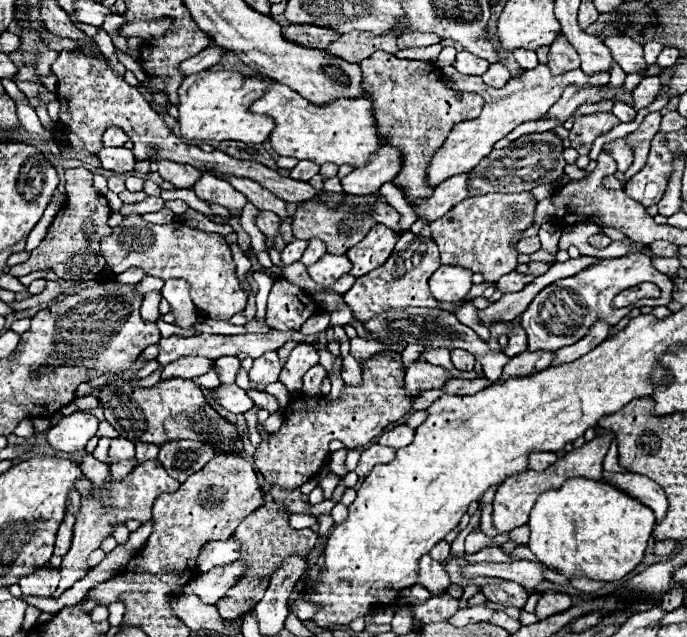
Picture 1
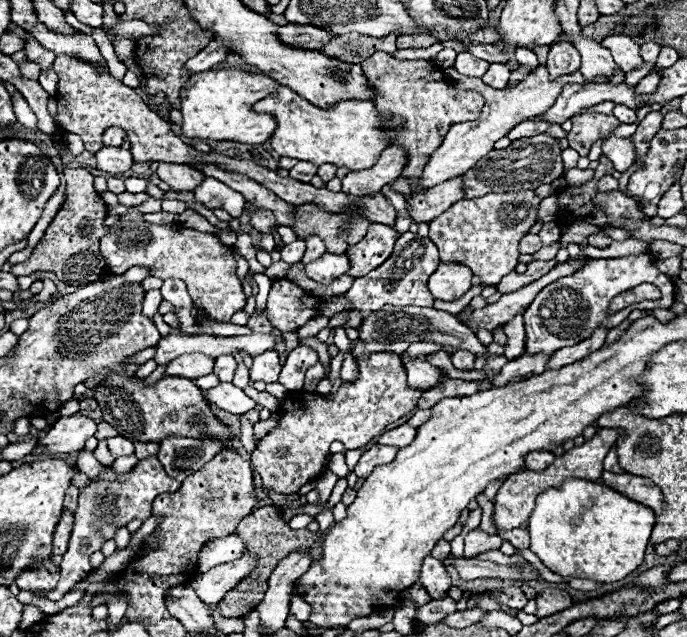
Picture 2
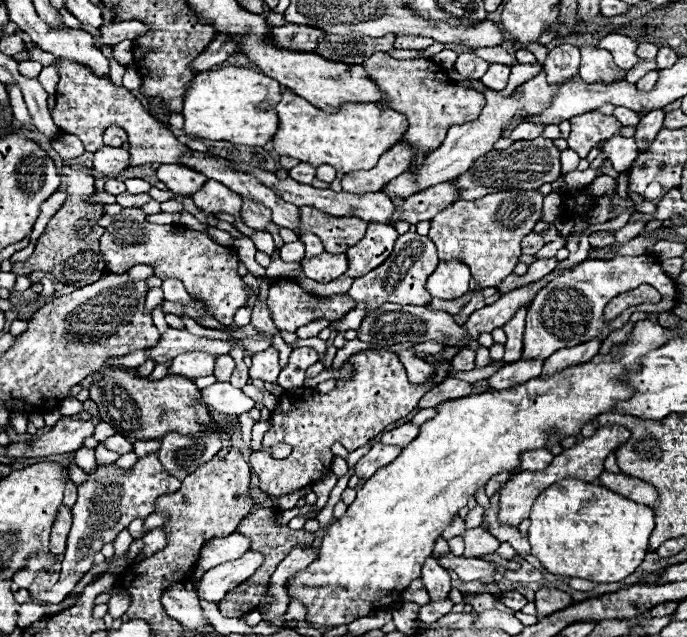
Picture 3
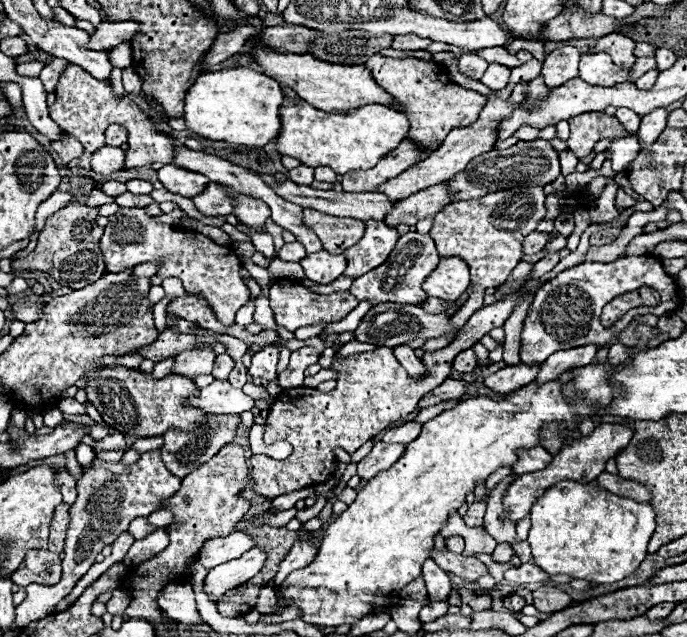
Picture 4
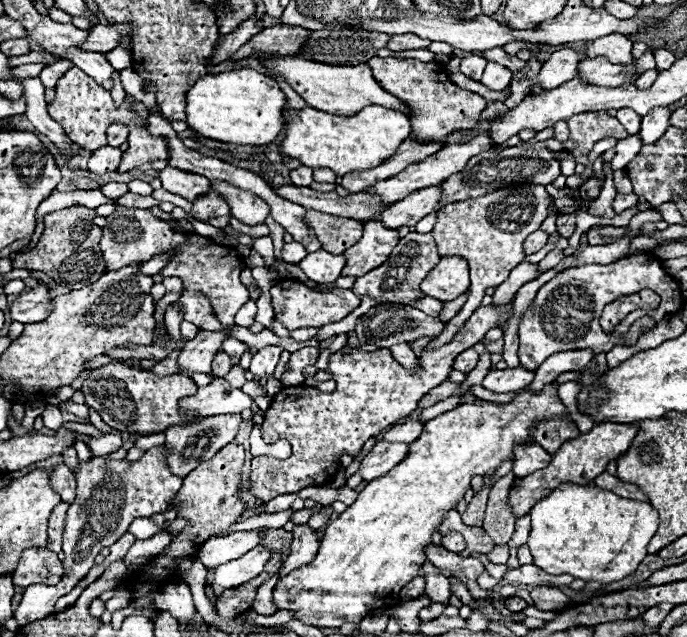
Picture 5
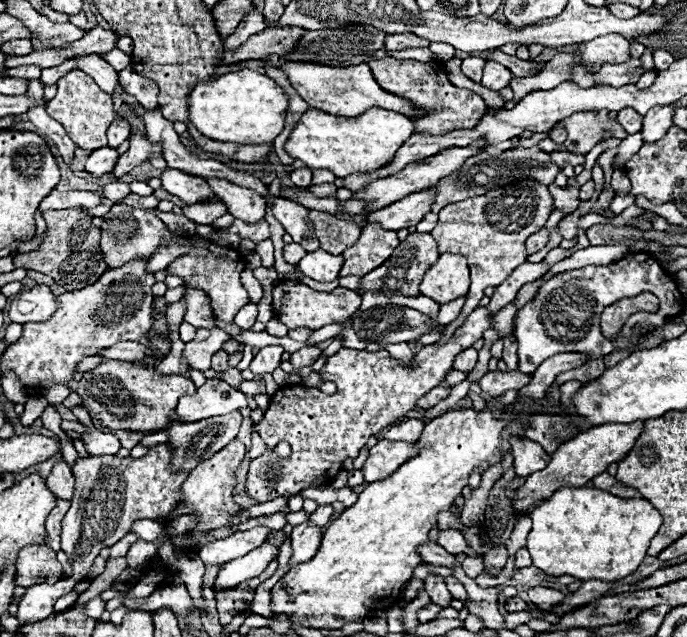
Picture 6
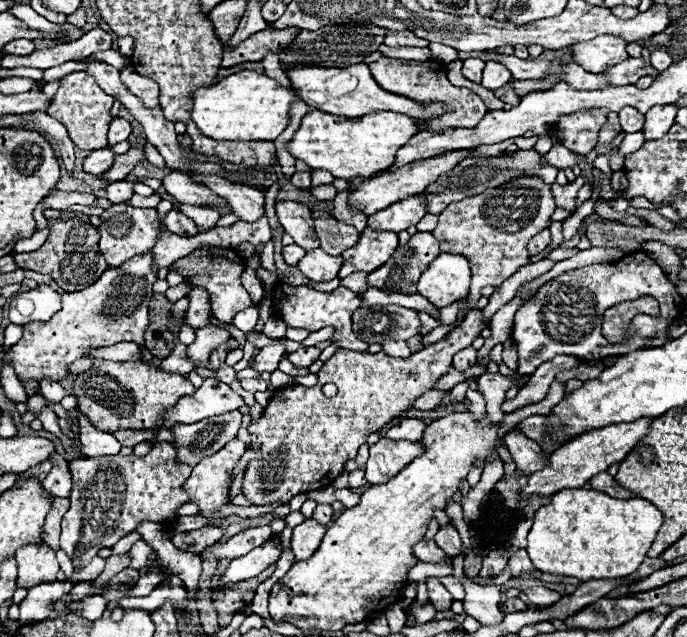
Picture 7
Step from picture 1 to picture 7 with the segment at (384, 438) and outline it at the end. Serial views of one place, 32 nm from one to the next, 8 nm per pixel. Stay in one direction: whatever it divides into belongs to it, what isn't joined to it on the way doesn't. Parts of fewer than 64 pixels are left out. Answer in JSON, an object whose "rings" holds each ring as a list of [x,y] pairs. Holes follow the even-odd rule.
{"rings":[[[408,418],[402,420],[400,424],[392,426],[386,434],[386,438],[390,440],[410,440],[410,442],[418,442],[424,436],[426,430],[426,422],[418,420],[418,418]]]}

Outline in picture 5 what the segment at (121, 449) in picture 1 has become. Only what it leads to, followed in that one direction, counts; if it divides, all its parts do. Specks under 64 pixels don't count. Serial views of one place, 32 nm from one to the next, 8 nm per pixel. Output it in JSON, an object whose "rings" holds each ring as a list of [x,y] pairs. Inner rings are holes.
{"rings":[[[116,434],[90,437],[90,440],[88,440],[88,448],[90,448],[93,456],[103,456],[122,448],[122,440]]]}

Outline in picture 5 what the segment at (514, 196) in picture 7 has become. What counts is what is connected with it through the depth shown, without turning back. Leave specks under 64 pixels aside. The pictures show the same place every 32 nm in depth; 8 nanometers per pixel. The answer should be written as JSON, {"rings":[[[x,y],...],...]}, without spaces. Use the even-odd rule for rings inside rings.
{"rings":[[[518,184],[514,188],[502,188],[496,192],[490,192],[486,196],[478,198],[468,198],[464,202],[454,202],[446,204],[436,212],[438,222],[432,230],[432,236],[436,238],[438,252],[440,254],[456,254],[468,260],[470,264],[470,294],[462,310],[458,312],[456,318],[452,318],[446,326],[446,330],[428,346],[430,348],[440,348],[448,344],[456,330],[464,326],[464,322],[470,318],[470,314],[480,306],[484,298],[486,288],[496,288],[500,286],[508,274],[524,262],[524,238],[540,228],[540,224],[548,218],[548,208],[550,208],[550,194],[546,192],[544,186],[540,184]]]}

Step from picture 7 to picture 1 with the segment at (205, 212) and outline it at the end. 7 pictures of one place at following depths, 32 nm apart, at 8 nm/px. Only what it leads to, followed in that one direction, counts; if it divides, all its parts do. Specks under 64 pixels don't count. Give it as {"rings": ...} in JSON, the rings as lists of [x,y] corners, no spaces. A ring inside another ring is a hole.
{"rings":[[[202,174],[202,178],[194,186],[194,192],[206,204],[210,204],[210,206],[220,204],[220,206],[228,208],[232,214],[242,212],[242,208],[248,202],[244,194],[234,190],[226,180],[220,180],[220,178],[212,176],[212,174]]]}

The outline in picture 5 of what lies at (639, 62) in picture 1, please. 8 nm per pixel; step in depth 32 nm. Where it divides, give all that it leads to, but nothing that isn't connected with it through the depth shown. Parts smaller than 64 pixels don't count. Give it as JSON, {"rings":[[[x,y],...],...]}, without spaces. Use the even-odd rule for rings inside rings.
{"rings":[[[608,34],[602,38],[596,38],[594,42],[588,42],[582,50],[584,58],[598,58],[604,56],[610,62],[616,64],[630,64],[632,58],[632,40],[628,40],[622,34]]]}

